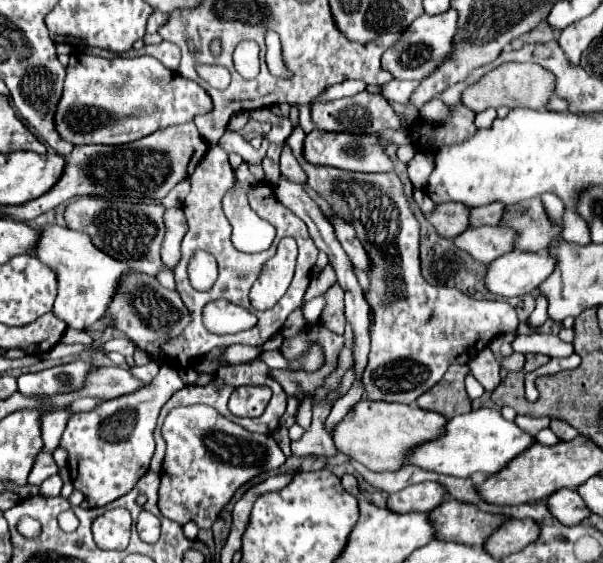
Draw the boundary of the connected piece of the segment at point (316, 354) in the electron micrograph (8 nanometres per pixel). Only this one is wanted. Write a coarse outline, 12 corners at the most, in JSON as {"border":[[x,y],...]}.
{"border":[[311,346],[295,368],[317,370],[323,364],[323,350]]}

